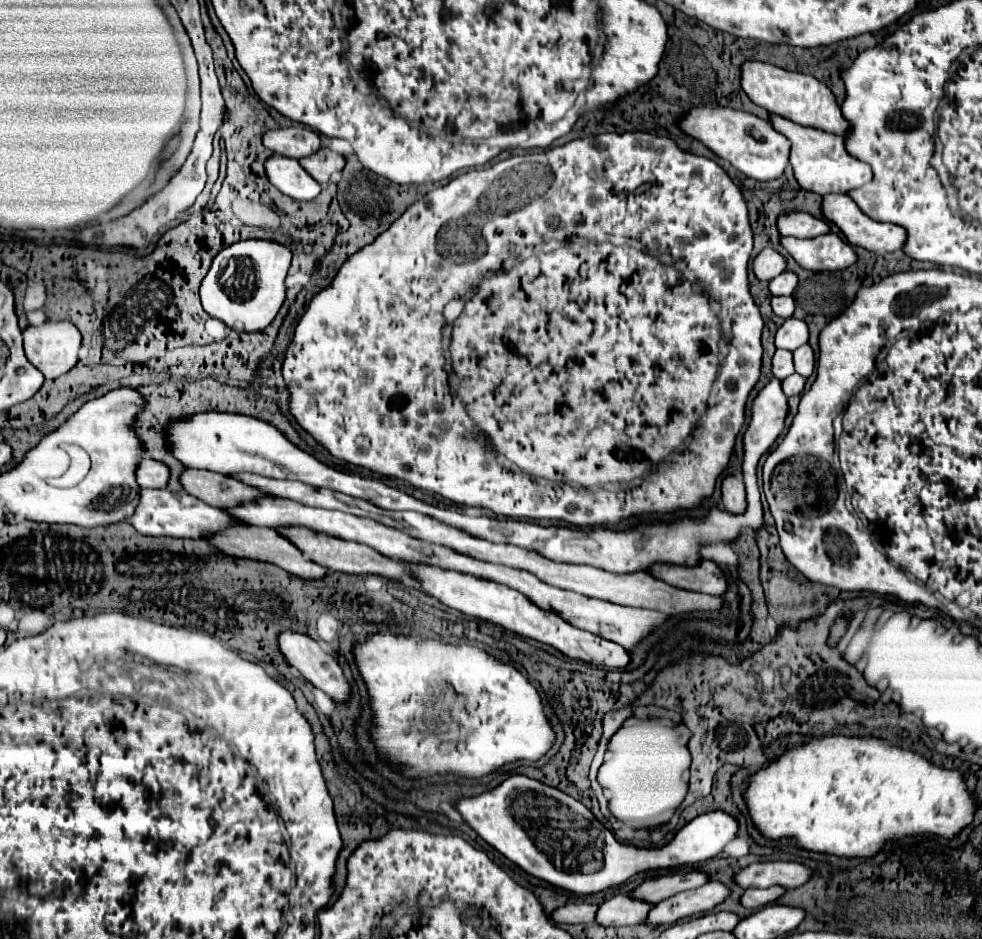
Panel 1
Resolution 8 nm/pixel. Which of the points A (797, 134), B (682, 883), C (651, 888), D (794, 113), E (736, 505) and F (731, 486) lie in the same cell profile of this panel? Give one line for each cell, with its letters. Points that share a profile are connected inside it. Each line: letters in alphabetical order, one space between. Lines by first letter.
A
B C
D
E F

